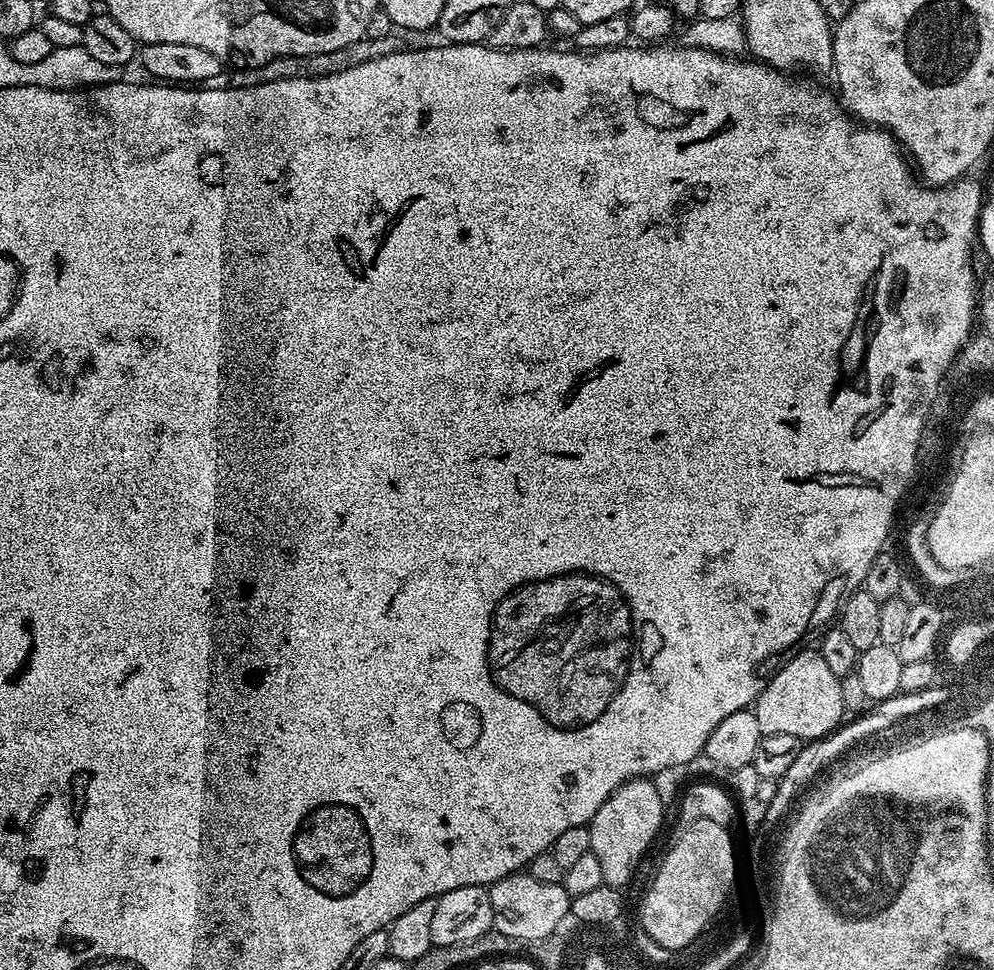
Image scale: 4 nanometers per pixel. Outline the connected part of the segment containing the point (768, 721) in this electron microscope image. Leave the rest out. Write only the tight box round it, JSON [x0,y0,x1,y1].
[754,651,846,742]

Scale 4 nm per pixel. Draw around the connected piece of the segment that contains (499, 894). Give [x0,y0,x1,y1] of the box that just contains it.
[488,870,570,942]

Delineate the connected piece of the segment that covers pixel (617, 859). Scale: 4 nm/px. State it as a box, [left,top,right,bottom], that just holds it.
[587,778,664,889]

